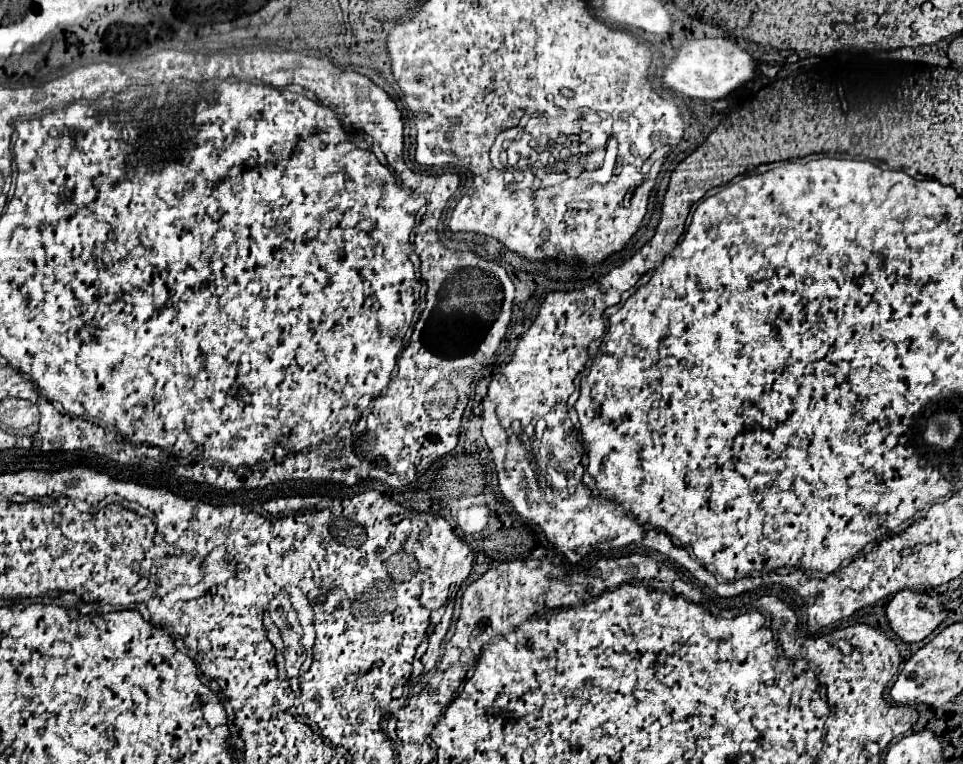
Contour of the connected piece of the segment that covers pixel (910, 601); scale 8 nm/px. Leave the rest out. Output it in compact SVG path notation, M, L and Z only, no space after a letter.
M899 591L887 605L889 627L903 643L925 639L943 619L943 605L927 593Z

